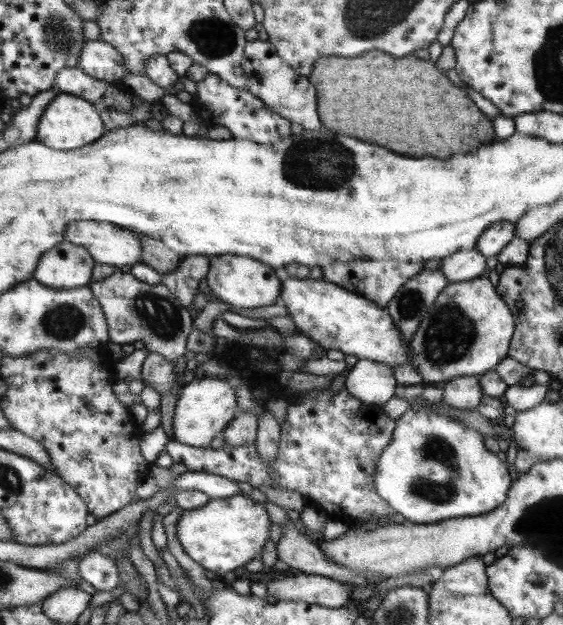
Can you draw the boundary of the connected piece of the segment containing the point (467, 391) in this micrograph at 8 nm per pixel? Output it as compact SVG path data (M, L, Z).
M478 376L453 378L443 383L443 403L459 410L477 410L483 391Z

